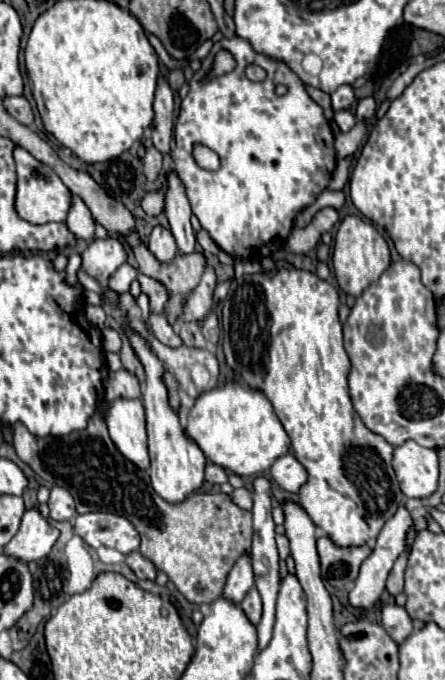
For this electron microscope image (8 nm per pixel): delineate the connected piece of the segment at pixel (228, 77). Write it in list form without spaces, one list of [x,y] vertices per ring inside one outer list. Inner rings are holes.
[[[239,36],[231,40],[221,38],[189,84],[191,90],[181,100],[175,122],[173,170],[185,188],[193,214],[221,250],[241,260],[267,258],[285,244],[295,216],[331,180],[335,148],[329,122],[321,106],[307,96],[303,82],[283,62],[257,54]],[[221,50],[227,50],[235,58],[235,70],[203,82],[203,76],[213,66],[215,54]],[[249,64],[265,68],[267,78],[263,82],[251,82],[245,76]],[[277,84],[289,88],[285,96],[275,94]],[[195,144],[217,152],[221,168],[209,172],[195,160],[187,160]]]

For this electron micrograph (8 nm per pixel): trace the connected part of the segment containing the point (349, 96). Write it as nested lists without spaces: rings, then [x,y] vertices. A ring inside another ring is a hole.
[[[341,86],[331,94],[331,106],[333,112],[341,112],[341,110],[353,110],[355,106],[355,96],[353,96],[353,88],[351,86]]]

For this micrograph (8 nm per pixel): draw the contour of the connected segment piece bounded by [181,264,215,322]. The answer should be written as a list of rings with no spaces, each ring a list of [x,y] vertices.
[[[207,264],[199,286],[193,290],[193,294],[185,302],[185,310],[183,310],[181,318],[183,320],[195,320],[195,322],[203,320],[211,310],[213,288],[215,288],[215,270]]]

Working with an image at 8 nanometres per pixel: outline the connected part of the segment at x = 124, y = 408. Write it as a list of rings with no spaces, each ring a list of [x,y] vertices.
[[[115,400],[107,412],[105,422],[117,450],[141,470],[147,470],[149,454],[145,444],[145,410],[141,400]]]

